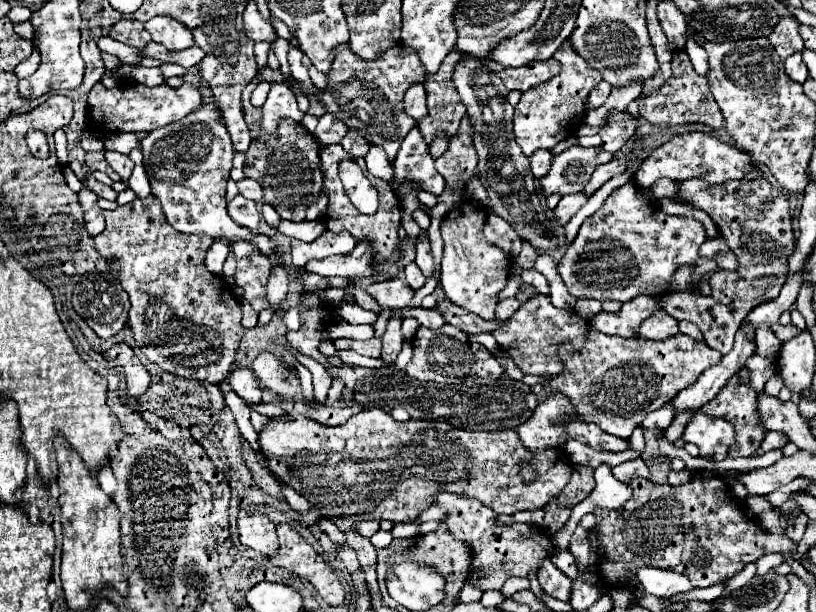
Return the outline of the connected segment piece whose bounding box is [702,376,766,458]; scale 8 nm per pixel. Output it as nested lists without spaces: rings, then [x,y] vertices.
[[[738,376],[730,378],[718,398],[704,406],[702,412],[724,418],[734,426],[736,440],[730,446],[730,458],[752,456],[754,450],[760,448],[766,432],[756,416],[756,390],[750,382],[744,382]]]

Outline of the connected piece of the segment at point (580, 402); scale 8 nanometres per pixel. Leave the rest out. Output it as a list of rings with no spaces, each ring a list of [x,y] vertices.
[[[596,328],[588,330],[582,350],[576,350],[570,342],[560,342],[558,353],[564,370],[548,382],[532,386],[536,398],[544,400],[548,394],[560,392],[572,402],[575,415],[582,422],[592,422],[604,432],[624,440],[630,438],[632,430],[648,412],[662,408],[722,358],[722,354],[708,348],[706,342],[696,342],[682,332],[654,342],[640,336],[608,336]]]

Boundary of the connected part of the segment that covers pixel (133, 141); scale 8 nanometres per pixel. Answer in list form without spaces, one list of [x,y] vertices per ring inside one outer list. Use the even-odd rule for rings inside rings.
[[[114,134],[104,142],[104,152],[120,152],[120,154],[130,154],[134,148],[138,148],[138,136],[136,134]]]

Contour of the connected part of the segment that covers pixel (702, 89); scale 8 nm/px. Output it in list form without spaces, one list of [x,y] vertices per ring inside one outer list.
[[[684,48],[674,52],[672,76],[668,78],[668,82],[664,86],[660,86],[658,90],[650,92],[648,96],[640,98],[638,110],[640,110],[640,116],[644,116],[648,122],[652,122],[654,126],[660,126],[660,128],[690,124],[690,122],[700,122],[700,124],[708,124],[712,128],[720,128],[724,122],[722,110],[718,108],[718,104],[710,92],[706,76],[698,76],[694,72],[692,62]]]

